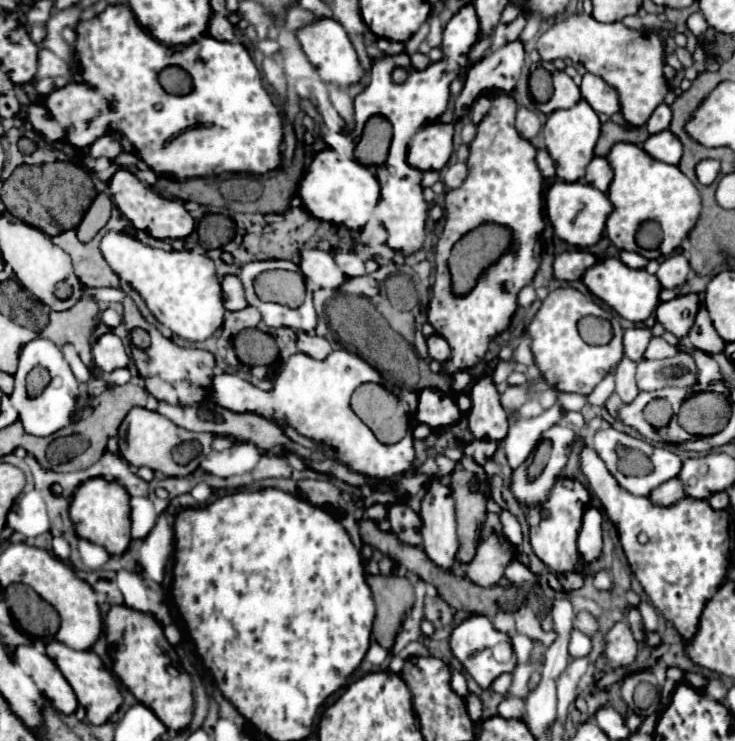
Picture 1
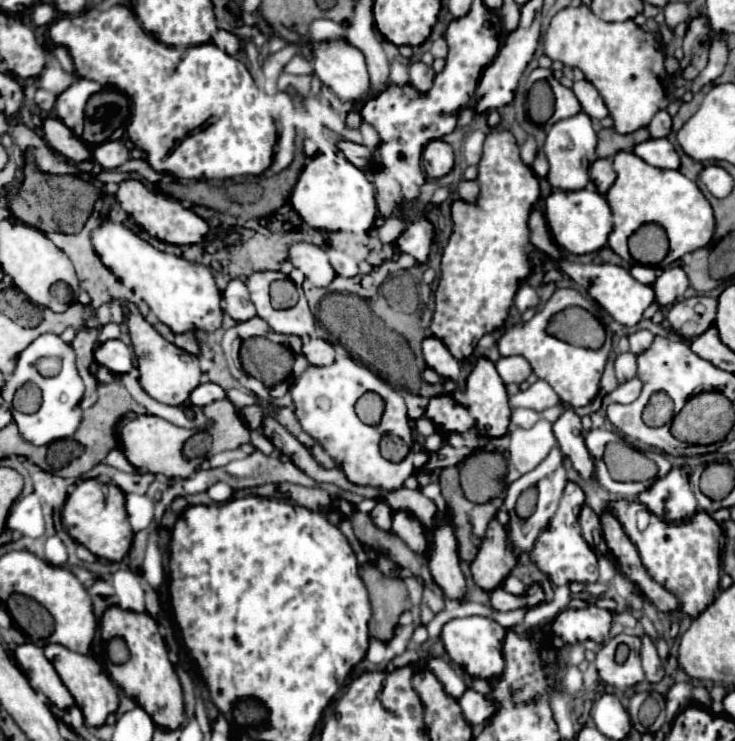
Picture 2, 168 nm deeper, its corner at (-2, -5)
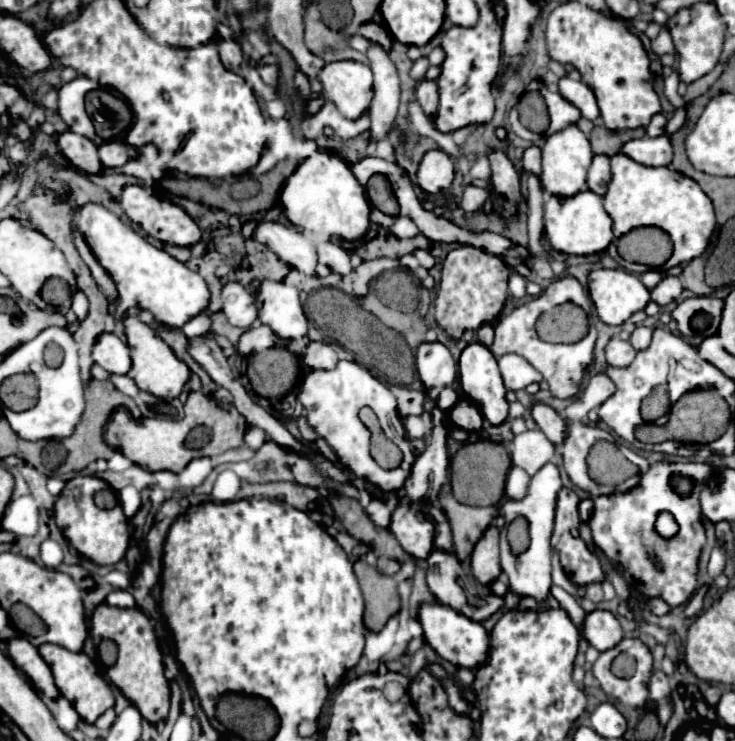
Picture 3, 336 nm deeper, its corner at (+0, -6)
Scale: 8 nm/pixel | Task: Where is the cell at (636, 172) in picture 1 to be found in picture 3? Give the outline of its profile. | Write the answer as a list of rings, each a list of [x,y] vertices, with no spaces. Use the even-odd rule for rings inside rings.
[[[616,154],[612,160],[612,182],[608,184],[608,192],[604,194],[604,210],[614,220],[614,242],[608,248],[608,254],[622,264],[622,258],[616,254],[616,240],[638,226],[656,226],[668,232],[674,242],[674,256],[664,264],[664,270],[698,258],[706,246],[708,238],[714,230],[714,210],[710,198],[702,192],[702,188],[684,174],[662,166],[648,168],[626,154]]]

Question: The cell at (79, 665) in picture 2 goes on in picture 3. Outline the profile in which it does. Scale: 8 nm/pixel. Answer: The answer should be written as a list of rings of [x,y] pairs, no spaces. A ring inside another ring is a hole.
[[[42,644],[38,648],[38,652],[44,658],[44,662],[48,662],[60,694],[66,700],[70,700],[70,704],[76,708],[76,712],[82,716],[82,720],[92,724],[92,722],[96,722],[96,718],[100,714],[104,714],[108,708],[114,706],[114,694],[110,690],[110,684],[98,674],[98,668],[94,666],[94,662],[86,654],[70,652],[62,646],[56,646],[56,644]]]

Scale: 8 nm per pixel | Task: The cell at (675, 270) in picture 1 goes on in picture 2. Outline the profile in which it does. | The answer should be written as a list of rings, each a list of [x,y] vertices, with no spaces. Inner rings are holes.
[[[670,267],[670,269],[660,271],[652,289],[656,293],[656,301],[668,307],[684,295],[684,291],[688,289],[688,277],[682,267]]]

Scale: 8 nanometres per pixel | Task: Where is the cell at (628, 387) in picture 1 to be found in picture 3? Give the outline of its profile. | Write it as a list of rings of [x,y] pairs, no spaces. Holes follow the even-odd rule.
[[[614,336],[608,346],[606,346],[606,360],[610,366],[616,368],[624,368],[628,366],[632,360],[636,358],[636,350],[632,348],[632,344],[628,340],[620,340],[618,336]]]

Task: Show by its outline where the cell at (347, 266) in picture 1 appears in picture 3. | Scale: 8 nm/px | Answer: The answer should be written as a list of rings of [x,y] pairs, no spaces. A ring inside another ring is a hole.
[[[330,244],[328,250],[320,254],[320,262],[326,264],[336,274],[348,274],[352,270],[348,254],[340,246],[334,246],[334,244]]]

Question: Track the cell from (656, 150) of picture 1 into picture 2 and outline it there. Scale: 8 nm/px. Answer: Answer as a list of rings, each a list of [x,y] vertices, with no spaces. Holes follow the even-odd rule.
[[[648,139],[646,143],[634,147],[634,153],[654,167],[662,167],[662,169],[680,167],[680,157],[668,139]]]

